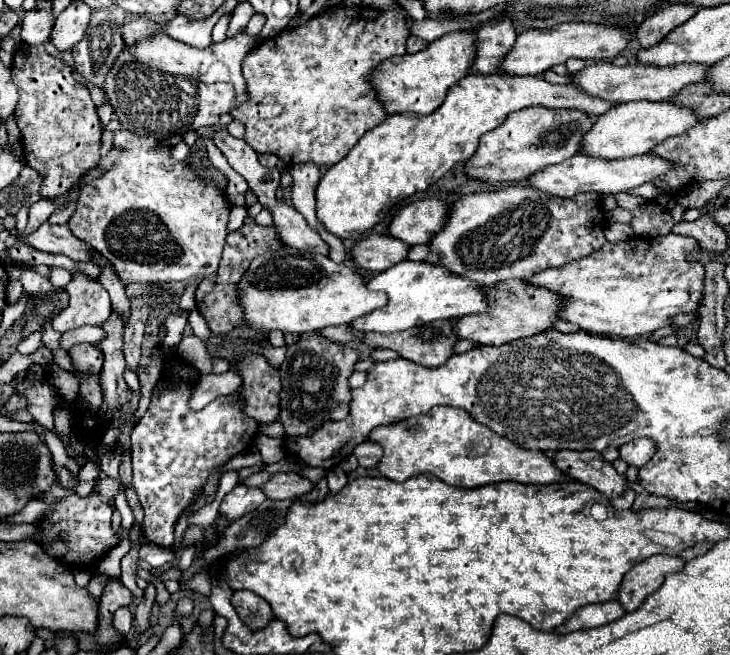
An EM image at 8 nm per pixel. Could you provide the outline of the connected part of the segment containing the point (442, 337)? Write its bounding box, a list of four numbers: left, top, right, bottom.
[365,320,457,366]

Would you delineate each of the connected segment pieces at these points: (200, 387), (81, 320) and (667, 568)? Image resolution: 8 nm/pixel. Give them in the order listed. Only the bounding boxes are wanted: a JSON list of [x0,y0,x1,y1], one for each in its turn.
[[189,372,241,412],[53,274,111,332],[619,554,685,612]]

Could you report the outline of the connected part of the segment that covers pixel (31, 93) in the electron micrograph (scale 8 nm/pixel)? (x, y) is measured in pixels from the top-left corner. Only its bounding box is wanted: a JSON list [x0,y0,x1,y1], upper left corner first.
[11,46,103,200]

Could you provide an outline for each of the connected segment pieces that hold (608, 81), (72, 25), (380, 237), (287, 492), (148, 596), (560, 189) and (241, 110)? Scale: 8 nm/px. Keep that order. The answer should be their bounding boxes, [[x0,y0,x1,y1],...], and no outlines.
[[573,62,709,102],[51,2,91,52],[353,234,411,272],[261,472,313,500],[135,582,155,634],[529,154,675,198],[231,6,409,166]]

